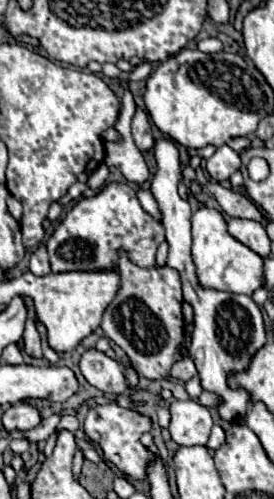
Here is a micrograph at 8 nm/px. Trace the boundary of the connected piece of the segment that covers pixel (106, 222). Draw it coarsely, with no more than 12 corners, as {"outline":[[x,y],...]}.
{"outline":[[111,183],[47,241],[51,271],[155,267],[163,225]]}

